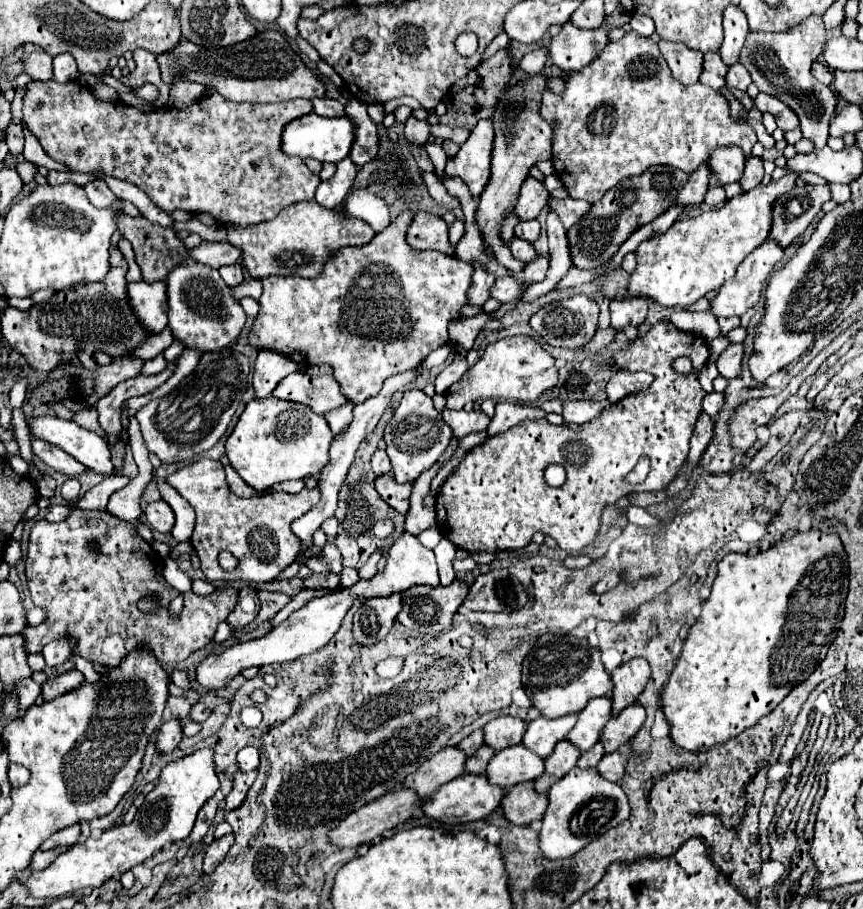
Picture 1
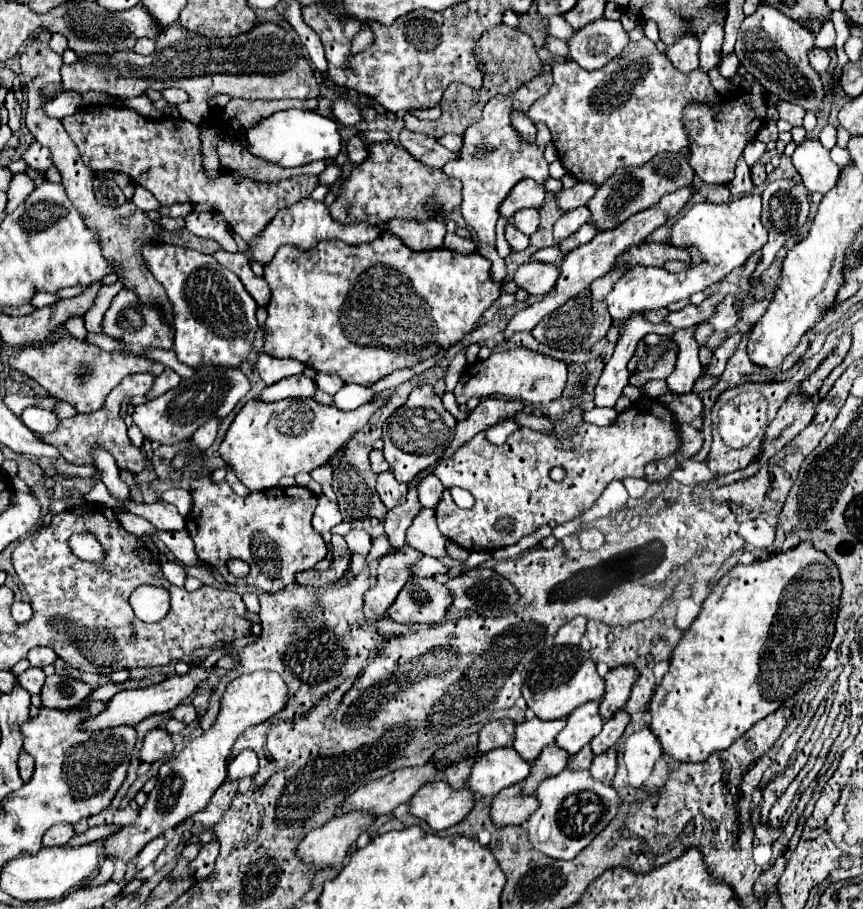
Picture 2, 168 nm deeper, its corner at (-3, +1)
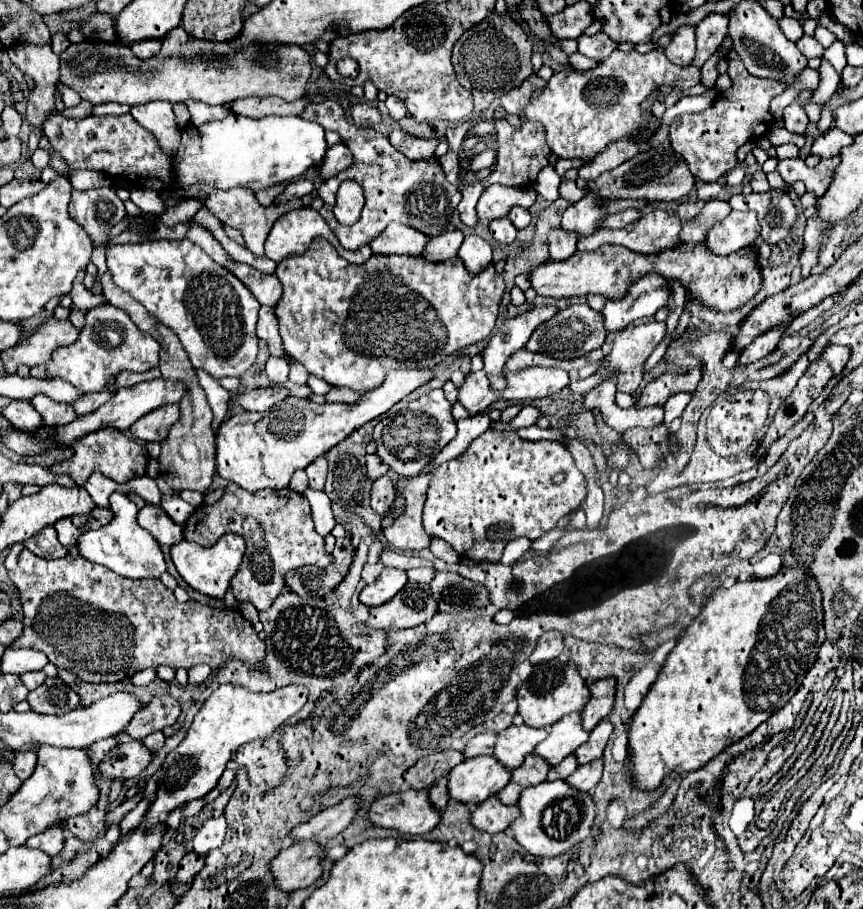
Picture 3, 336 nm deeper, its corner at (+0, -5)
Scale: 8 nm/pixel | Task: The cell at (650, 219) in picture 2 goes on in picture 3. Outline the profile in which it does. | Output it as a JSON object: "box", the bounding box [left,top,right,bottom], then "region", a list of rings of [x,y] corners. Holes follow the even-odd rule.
{"box":[483,306,557,388],"region":[[[537,306],[537,308],[531,308],[515,318],[509,318],[505,320],[499,330],[493,334],[493,338],[489,340],[487,348],[483,350],[483,362],[485,362],[485,372],[489,376],[489,382],[493,384],[493,388],[505,388],[505,378],[503,378],[503,366],[505,366],[505,360],[521,350],[531,332],[547,322],[549,318],[553,318],[557,314],[557,308],[555,306]]]}

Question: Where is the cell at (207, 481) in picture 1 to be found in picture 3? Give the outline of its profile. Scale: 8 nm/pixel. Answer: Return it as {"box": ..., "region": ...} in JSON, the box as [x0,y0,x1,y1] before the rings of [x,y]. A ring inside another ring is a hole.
{"box":[183,482,331,610],"region":[[[229,482],[223,498],[215,504],[195,508],[183,528],[185,540],[197,542],[203,548],[211,548],[223,534],[239,534],[245,540],[247,550],[235,578],[231,580],[231,590],[237,600],[247,600],[257,610],[267,610],[273,604],[285,586],[285,574],[289,570],[301,566],[327,568],[331,562],[325,554],[323,536],[313,528],[307,498],[289,488],[245,492],[237,484]]]}

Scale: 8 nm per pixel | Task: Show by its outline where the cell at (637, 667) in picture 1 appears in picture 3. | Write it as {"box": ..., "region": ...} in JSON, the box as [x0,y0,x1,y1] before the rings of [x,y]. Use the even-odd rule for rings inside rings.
{"box":[583,678,615,732],"region":[[[605,678],[589,684],[591,700],[583,710],[583,728],[591,732],[603,718],[607,718],[615,704],[615,678]]]}

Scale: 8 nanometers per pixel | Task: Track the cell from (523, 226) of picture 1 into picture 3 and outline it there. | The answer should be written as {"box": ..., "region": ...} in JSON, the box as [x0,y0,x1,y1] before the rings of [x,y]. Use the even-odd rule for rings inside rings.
{"box":[509,208,531,230],"region":[[[513,208],[513,212],[509,212],[509,220],[513,222],[513,226],[517,230],[523,230],[523,228],[529,226],[531,216],[529,216],[529,212],[525,208]]]}

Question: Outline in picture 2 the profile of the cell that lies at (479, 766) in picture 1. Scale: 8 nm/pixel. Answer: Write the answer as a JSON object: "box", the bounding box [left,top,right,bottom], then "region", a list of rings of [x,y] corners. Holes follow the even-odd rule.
{"box":[446,758,474,790],"region":[[[474,758],[460,760],[460,762],[454,762],[454,764],[448,766],[448,770],[446,770],[446,782],[450,784],[450,788],[454,788],[454,790],[464,788],[464,784],[466,784],[466,780],[470,776],[472,764],[474,764]]]}

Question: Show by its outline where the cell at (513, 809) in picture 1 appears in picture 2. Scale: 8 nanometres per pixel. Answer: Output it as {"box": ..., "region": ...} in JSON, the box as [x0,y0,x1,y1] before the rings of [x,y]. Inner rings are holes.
{"box":[490,788,538,828],"region":[[[504,788],[492,800],[490,820],[498,828],[522,824],[536,808],[538,808],[536,796],[522,796],[520,792],[510,792],[510,788]]]}

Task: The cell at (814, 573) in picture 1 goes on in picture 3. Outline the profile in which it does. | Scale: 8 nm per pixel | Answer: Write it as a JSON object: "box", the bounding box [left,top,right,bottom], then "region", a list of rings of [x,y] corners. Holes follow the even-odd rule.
{"box":[629,566,825,790],"region":[[[785,566],[781,568],[775,576],[771,578],[751,578],[747,582],[735,582],[731,588],[723,588],[719,586],[717,590],[713,590],[713,594],[707,598],[705,606],[701,608],[699,616],[693,620],[693,624],[683,632],[683,636],[679,638],[677,646],[669,652],[659,678],[655,680],[655,684],[651,686],[649,694],[645,696],[645,700],[641,702],[641,708],[635,712],[631,728],[629,728],[629,748],[631,748],[631,774],[633,774],[633,782],[637,784],[637,788],[641,790],[653,790],[657,788],[663,778],[667,778],[671,772],[679,772],[679,768],[683,772],[693,772],[703,768],[711,758],[715,758],[719,752],[723,752],[727,746],[735,744],[737,740],[745,738],[747,734],[751,734],[761,722],[765,722],[767,718],[771,718],[777,710],[781,710],[799,690],[803,678],[807,676],[809,668],[813,666],[813,662],[817,660],[817,652],[821,648],[821,644],[825,642],[825,628],[823,628],[823,600],[821,600],[821,590],[819,584],[813,576],[809,576],[805,570],[799,568],[791,568]]]}

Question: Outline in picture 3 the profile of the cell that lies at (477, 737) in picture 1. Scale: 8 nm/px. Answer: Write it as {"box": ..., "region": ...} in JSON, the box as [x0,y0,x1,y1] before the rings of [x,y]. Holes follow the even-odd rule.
{"box":[405,748,465,790],"region":[[[453,748],[425,756],[425,758],[417,760],[417,764],[413,768],[409,768],[409,772],[405,772],[405,782],[413,790],[421,790],[421,788],[429,790],[439,778],[447,776],[463,760],[465,760],[465,754],[461,750],[453,750]]]}

